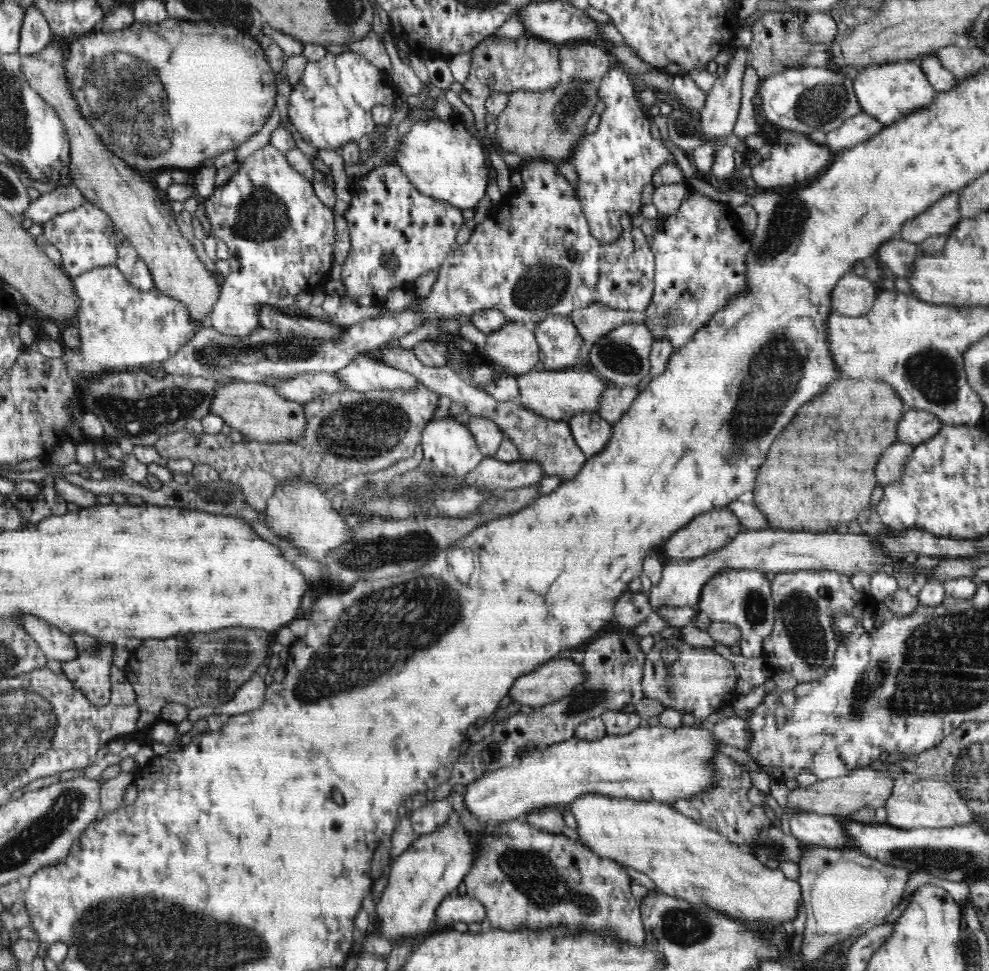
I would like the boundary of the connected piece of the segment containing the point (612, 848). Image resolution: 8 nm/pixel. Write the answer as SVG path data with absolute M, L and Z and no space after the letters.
M588 793L571 802L576 820L579 842L601 858L619 863L622 867L643 872L664 894L684 899L696 908L722 910L746 924L788 924L798 914L798 902L802 900L801 886L792 882L780 869L766 868L760 860L741 844L707 826L694 822L686 814L680 814L670 804L656 801L620 800L601 794Z

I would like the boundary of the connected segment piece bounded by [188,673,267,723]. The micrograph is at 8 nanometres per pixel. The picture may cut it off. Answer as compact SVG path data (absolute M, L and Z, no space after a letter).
M256 673L250 675L244 684L234 693L231 701L217 707L196 707L188 711L188 720L196 723L198 720L210 715L242 715L259 709L264 704L266 696L266 683L264 678Z

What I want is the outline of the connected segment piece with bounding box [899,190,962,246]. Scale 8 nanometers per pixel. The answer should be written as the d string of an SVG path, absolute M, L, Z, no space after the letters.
M952 191L944 198L934 202L928 210L907 220L899 232L899 238L903 241L919 246L924 240L933 235L946 235L952 233L952 229L960 221L959 194L961 191Z

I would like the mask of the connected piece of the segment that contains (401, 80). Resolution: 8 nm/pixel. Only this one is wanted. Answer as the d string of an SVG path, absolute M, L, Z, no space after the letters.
M387 30L384 34L384 47L388 52L388 57L390 57L390 65L392 65L390 73L393 83L399 86L401 92L407 96L420 94L422 83L420 83L420 79L418 79L412 67L402 63L394 46L390 30Z

